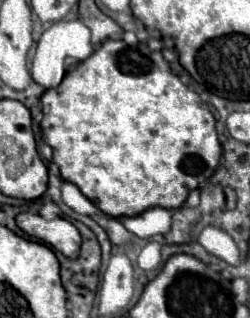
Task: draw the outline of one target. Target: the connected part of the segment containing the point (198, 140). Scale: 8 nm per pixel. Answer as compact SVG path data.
M106 40L90 58L68 72L58 88L42 94L42 106L42 137L54 150L62 178L76 184L112 218L138 216L152 206L176 210L186 202L190 190L196 190L218 168L222 146L208 104L172 74L162 52L152 52L144 42L128 46L124 40Z

